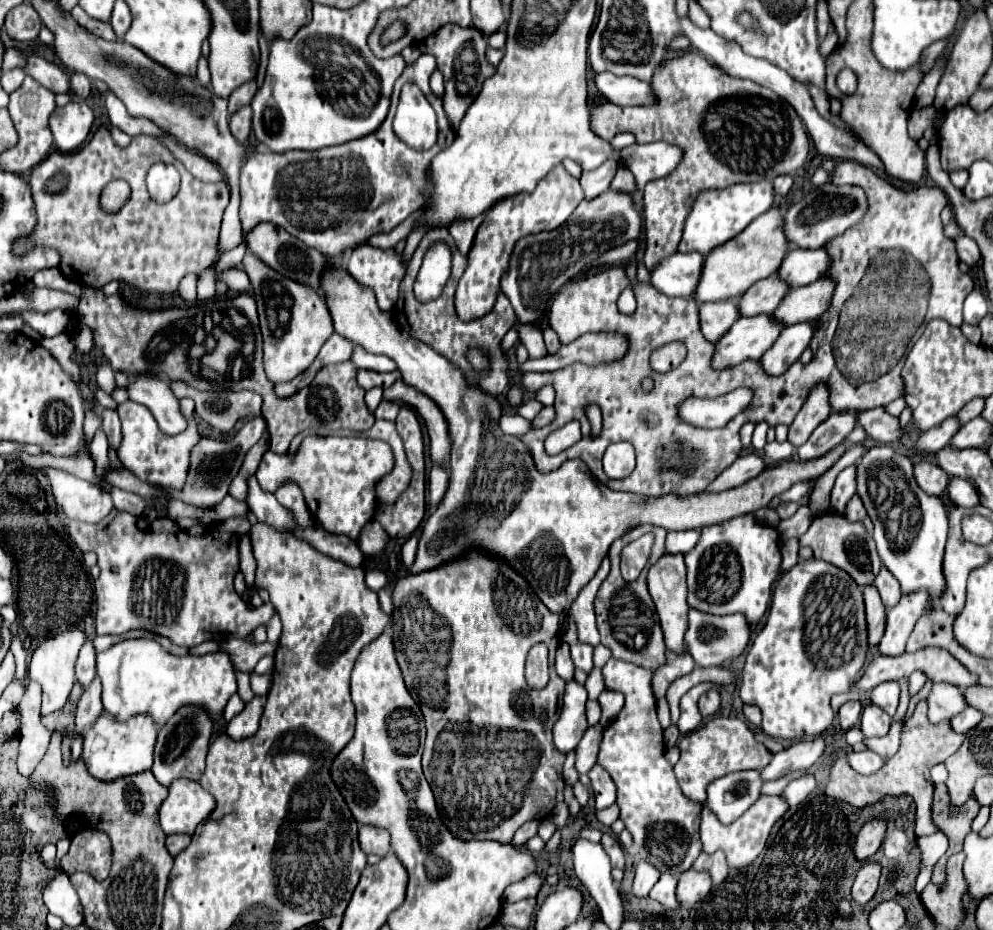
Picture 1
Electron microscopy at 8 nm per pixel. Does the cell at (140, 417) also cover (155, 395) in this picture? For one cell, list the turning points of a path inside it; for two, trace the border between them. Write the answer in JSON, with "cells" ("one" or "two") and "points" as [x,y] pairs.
{"cells":"two","points":[[129,400],[140,403],[149,409],[158,423],[158,430],[167,435],[176,435]]}

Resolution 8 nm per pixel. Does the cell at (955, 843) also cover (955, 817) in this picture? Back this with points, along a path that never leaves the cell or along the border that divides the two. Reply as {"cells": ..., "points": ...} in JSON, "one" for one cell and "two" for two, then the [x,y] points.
{"cells":"one","points":[[955,830]]}

